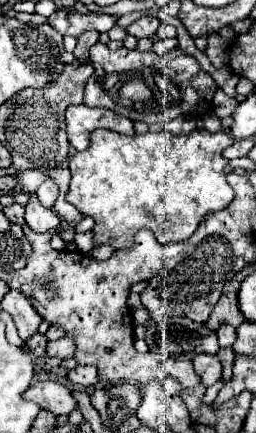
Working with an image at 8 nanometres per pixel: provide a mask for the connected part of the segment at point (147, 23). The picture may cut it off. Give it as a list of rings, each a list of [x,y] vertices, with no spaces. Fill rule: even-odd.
[[[142,17],[142,19],[134,21],[134,23],[130,23],[126,31],[128,31],[128,35],[134,35],[136,39],[142,39],[142,37],[156,35],[158,27],[160,27],[160,19],[158,17]]]

